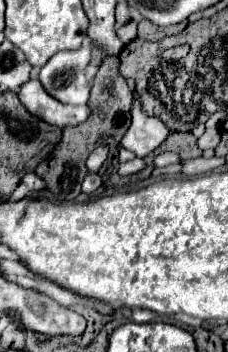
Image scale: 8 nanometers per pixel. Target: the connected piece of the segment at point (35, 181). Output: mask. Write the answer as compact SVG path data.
M28 172L28 174L22 178L22 182L28 186L30 192L36 192L36 190L42 190L42 188L44 188L44 180L42 180L36 172Z

